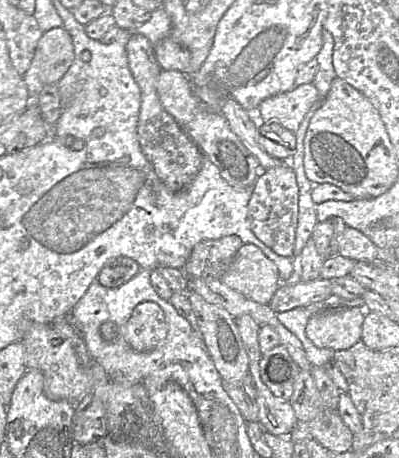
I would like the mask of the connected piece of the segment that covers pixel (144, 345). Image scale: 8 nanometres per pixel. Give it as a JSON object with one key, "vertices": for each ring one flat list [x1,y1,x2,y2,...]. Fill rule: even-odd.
{"vertices":[[152,301,139,303,120,333,137,352,154,350,166,337,168,324,162,309]]}

